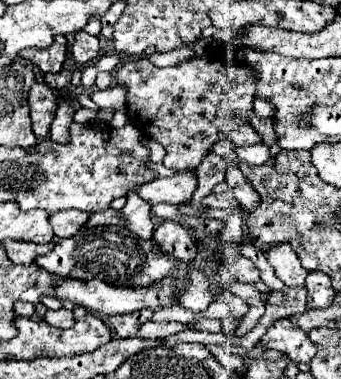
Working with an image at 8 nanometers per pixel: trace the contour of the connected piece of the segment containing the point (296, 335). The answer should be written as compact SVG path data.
M289 319L275 321L261 337L259 345L263 349L275 349L287 353L289 359L295 363L309 363L317 353L317 345L313 345L309 335L299 327L295 327Z

